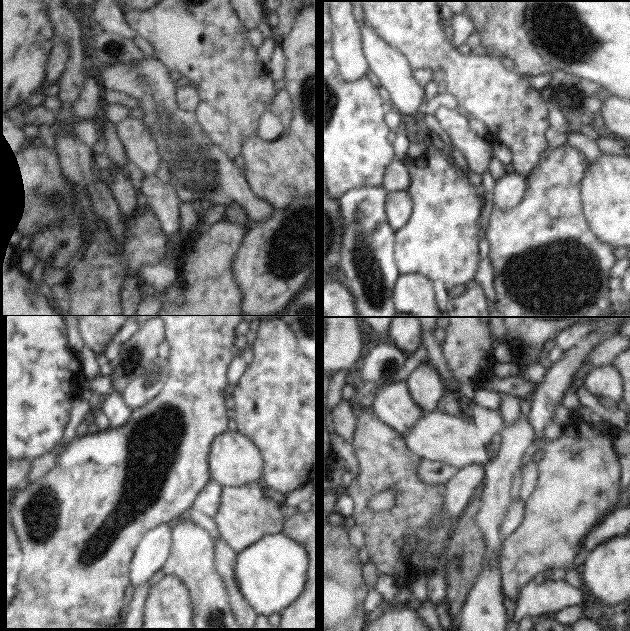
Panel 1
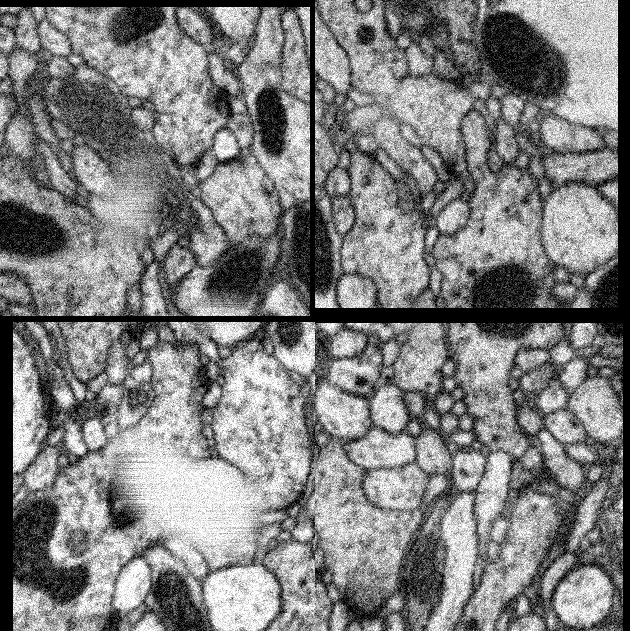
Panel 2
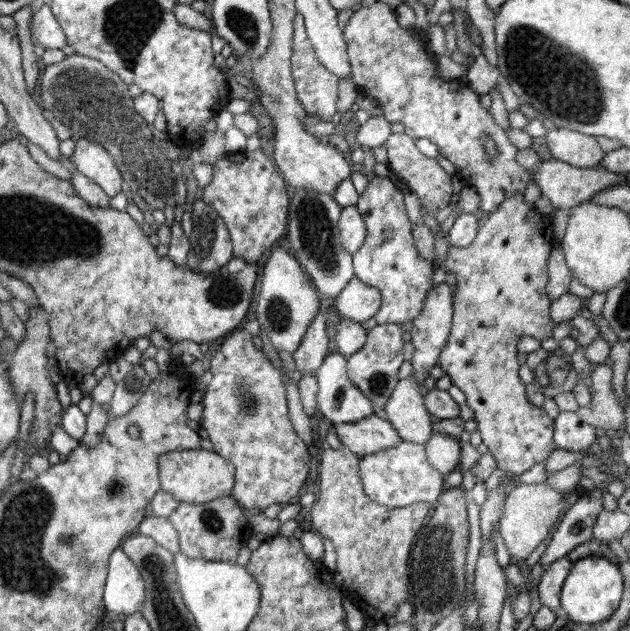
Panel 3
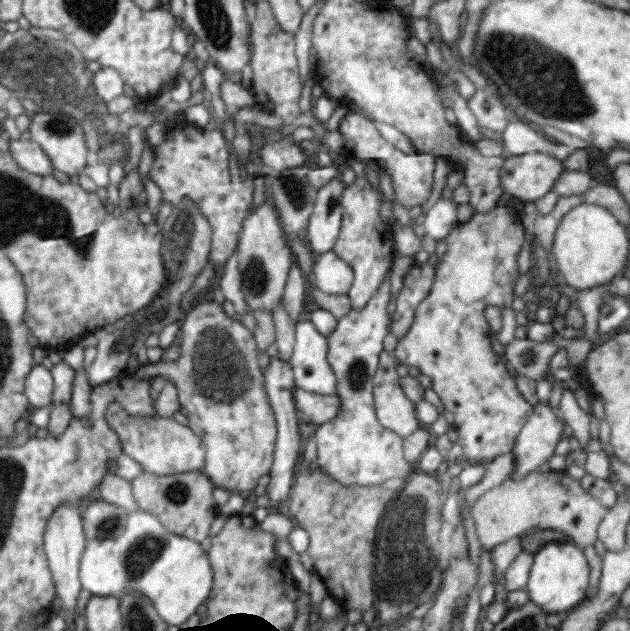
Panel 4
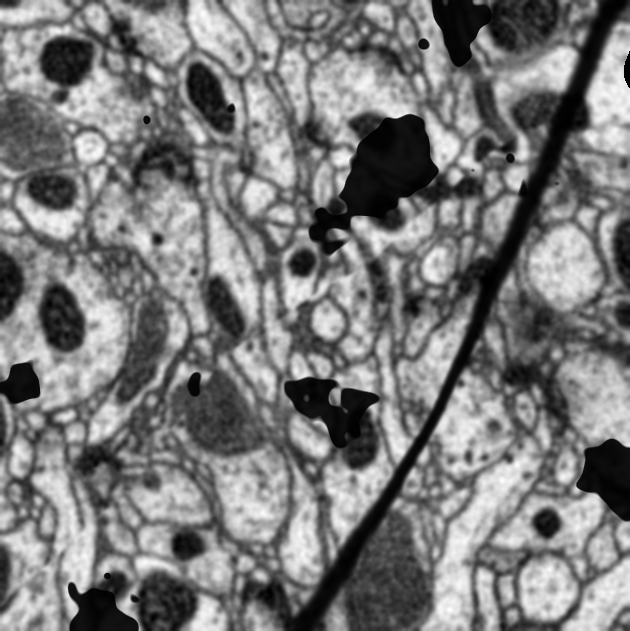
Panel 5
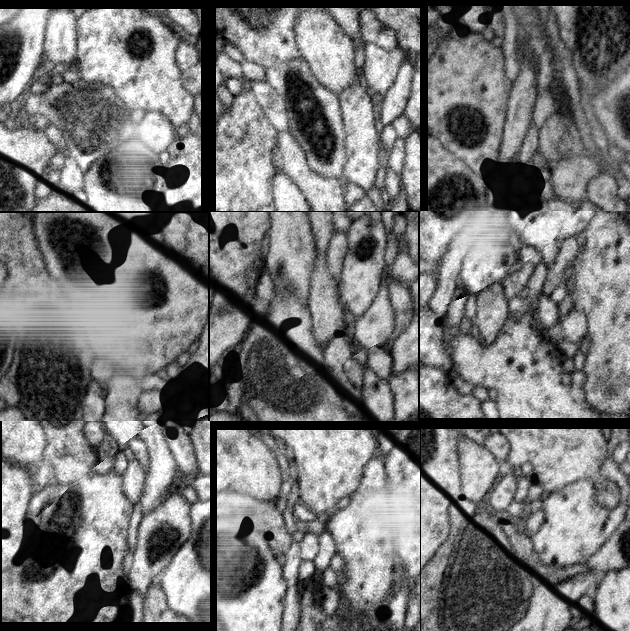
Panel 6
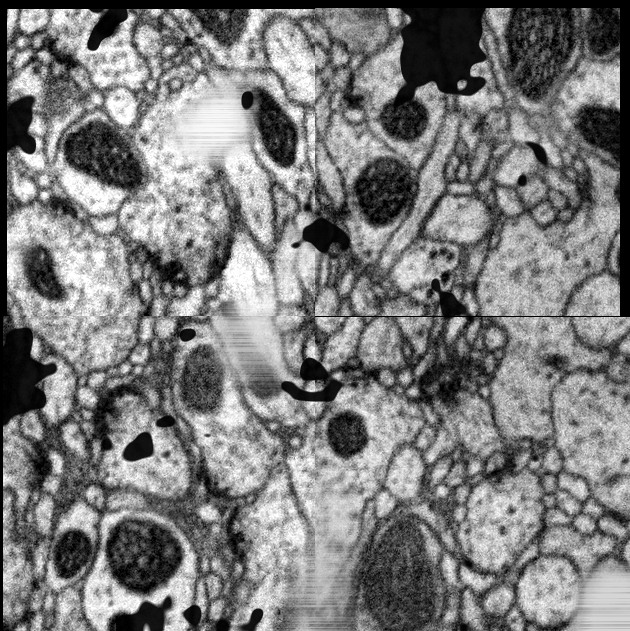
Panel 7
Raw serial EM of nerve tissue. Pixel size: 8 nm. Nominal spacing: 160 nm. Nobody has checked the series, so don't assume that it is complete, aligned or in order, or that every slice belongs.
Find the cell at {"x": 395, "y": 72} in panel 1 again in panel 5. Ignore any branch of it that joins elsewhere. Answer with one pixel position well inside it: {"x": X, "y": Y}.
{"x": 248, "y": 6}

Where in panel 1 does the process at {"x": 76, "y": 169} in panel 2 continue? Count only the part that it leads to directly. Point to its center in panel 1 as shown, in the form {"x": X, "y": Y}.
{"x": 138, "y": 142}

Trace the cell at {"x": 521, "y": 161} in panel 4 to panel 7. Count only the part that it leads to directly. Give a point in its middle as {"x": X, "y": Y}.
{"x": 465, "y": 220}

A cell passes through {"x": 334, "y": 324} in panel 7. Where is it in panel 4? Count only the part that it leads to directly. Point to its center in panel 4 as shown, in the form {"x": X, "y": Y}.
{"x": 331, "y": 275}

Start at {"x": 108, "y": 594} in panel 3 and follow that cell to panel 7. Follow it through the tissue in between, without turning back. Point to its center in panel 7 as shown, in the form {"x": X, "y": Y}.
{"x": 139, "y": 596}

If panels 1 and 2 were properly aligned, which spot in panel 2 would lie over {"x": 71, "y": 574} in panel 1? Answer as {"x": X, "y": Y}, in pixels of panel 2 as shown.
{"x": 54, "y": 602}

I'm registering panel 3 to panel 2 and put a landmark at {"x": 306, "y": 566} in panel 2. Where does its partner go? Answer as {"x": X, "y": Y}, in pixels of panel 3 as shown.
{"x": 294, "y": 560}

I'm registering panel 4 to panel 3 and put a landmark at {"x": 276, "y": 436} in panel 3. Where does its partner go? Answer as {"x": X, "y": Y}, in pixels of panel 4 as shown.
{"x": 248, "y": 412}

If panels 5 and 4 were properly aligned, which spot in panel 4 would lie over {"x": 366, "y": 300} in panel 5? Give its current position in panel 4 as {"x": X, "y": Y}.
{"x": 369, "y": 260}

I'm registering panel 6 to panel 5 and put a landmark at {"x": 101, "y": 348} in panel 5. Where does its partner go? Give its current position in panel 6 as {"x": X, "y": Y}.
{"x": 181, "y": 305}

